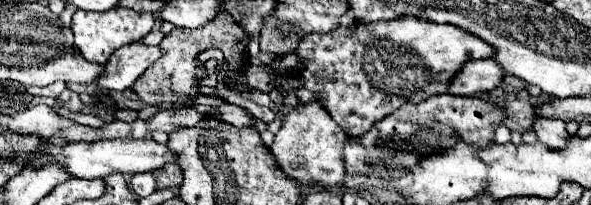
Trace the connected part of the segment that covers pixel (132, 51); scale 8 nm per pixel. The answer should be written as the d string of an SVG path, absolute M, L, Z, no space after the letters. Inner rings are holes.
M142 41L130 43L130 47L120 47L114 51L114 55L108 59L106 71L98 77L96 93L92 98L99 100L99 96L112 91L124 91L134 84L137 79L152 61L160 57L159 46L144 45Z

